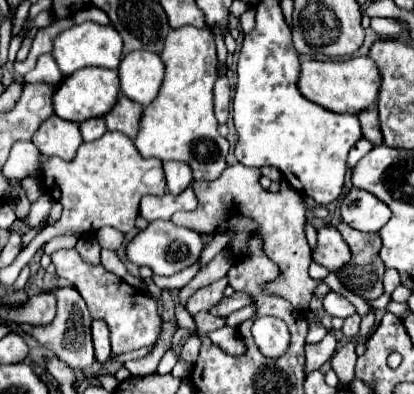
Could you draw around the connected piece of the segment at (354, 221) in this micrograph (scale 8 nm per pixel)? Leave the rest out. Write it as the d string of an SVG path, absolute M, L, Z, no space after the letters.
M351 188L341 202L341 220L361 232L379 232L391 218L391 210L373 194Z

